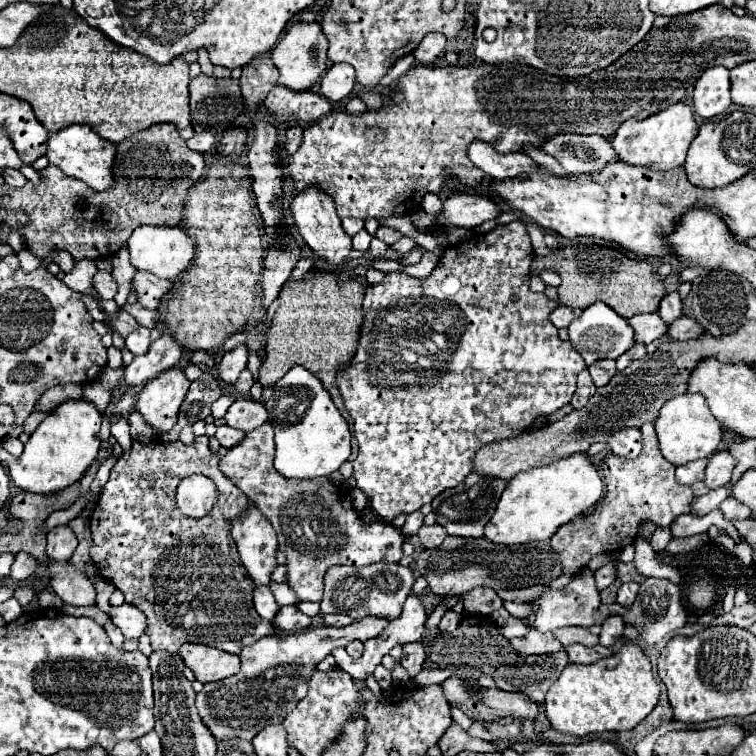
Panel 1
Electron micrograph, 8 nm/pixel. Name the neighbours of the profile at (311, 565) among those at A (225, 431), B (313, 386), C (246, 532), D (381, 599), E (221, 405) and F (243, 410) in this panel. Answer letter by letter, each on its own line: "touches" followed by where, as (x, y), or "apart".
A: touches (237, 443)
B: touches (274, 456)
C: touches (268, 521)
D: touches (351, 566)
E: apart
F: touches (257, 427)

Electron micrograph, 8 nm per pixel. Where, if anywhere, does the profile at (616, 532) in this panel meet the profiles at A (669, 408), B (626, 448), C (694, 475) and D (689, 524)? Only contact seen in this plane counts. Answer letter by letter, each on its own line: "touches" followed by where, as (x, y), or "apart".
A: touches (659, 446)
B: touches (640, 450)
C: touches (677, 480)
D: touches (679, 516)

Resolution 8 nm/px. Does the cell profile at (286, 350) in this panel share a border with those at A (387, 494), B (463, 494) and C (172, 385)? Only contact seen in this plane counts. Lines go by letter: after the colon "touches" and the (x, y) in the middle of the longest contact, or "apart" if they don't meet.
A: touches (353, 353)
B: apart
C: apart

